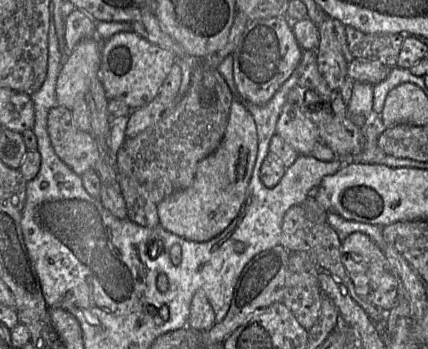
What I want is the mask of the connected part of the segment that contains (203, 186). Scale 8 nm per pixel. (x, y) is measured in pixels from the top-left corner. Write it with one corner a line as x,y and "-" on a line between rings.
239,98
233,100
224,137
219,147
200,161
192,184
157,205
159,224
186,240
206,242
221,234
238,216
245,203
258,153
254,118

